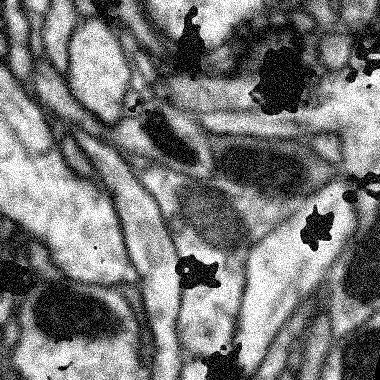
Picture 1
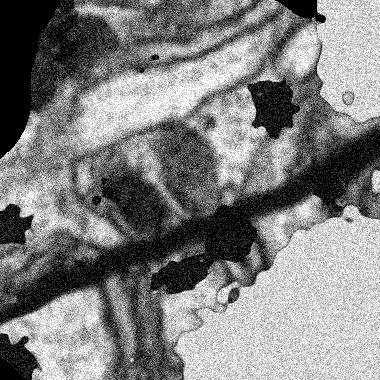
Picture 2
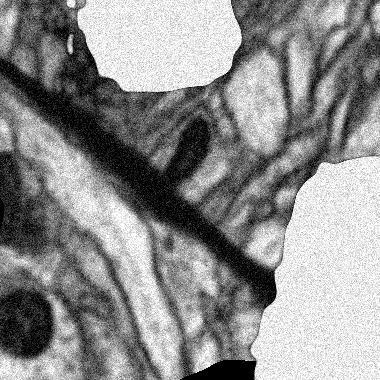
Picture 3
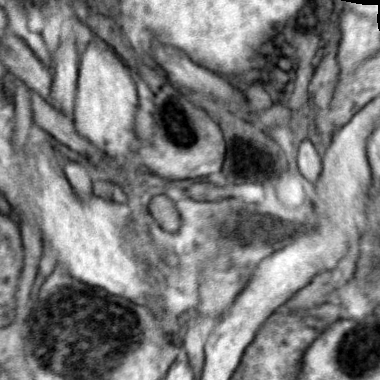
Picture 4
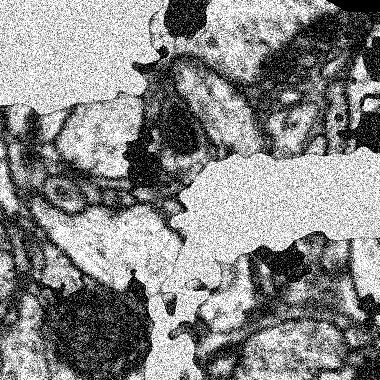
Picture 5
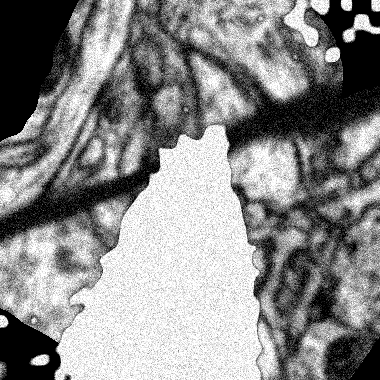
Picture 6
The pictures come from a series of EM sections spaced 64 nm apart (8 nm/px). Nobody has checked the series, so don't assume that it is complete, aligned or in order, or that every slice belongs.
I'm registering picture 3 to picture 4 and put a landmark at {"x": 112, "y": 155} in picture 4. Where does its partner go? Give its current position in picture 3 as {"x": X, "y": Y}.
{"x": 254, "y": 169}

